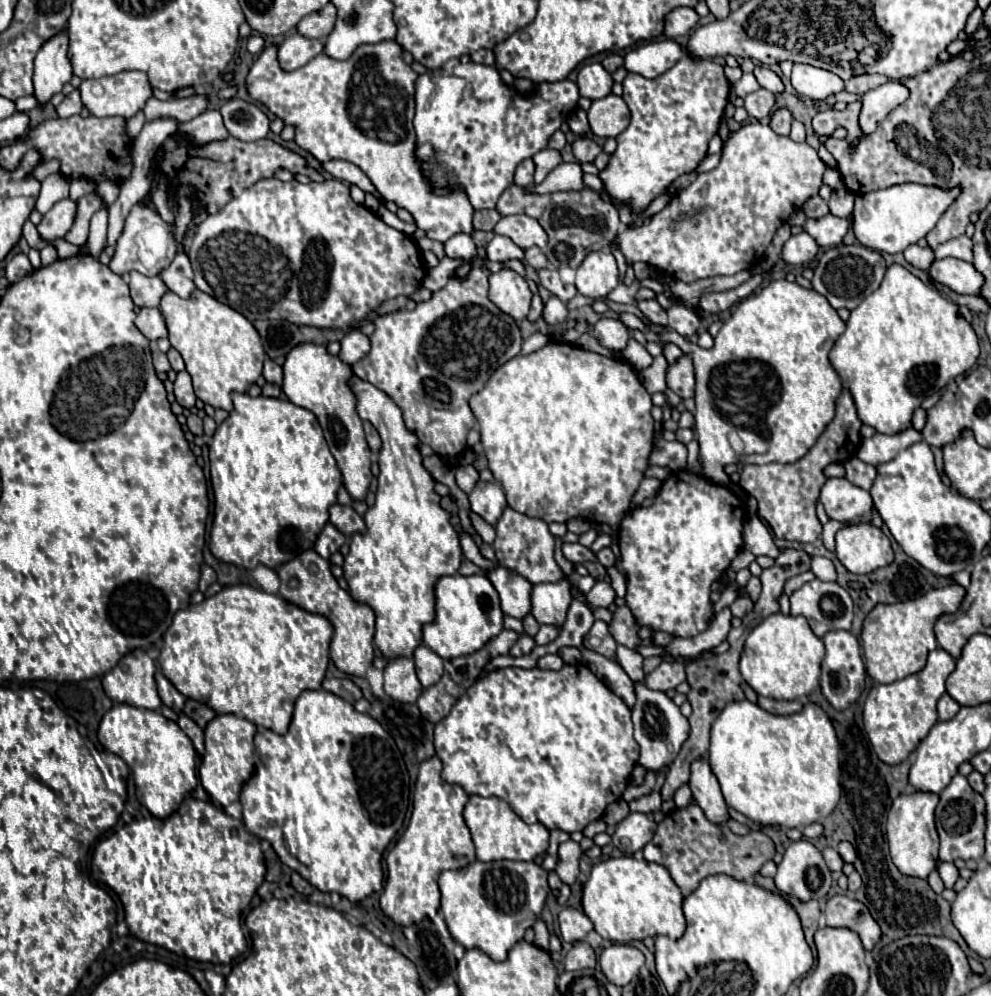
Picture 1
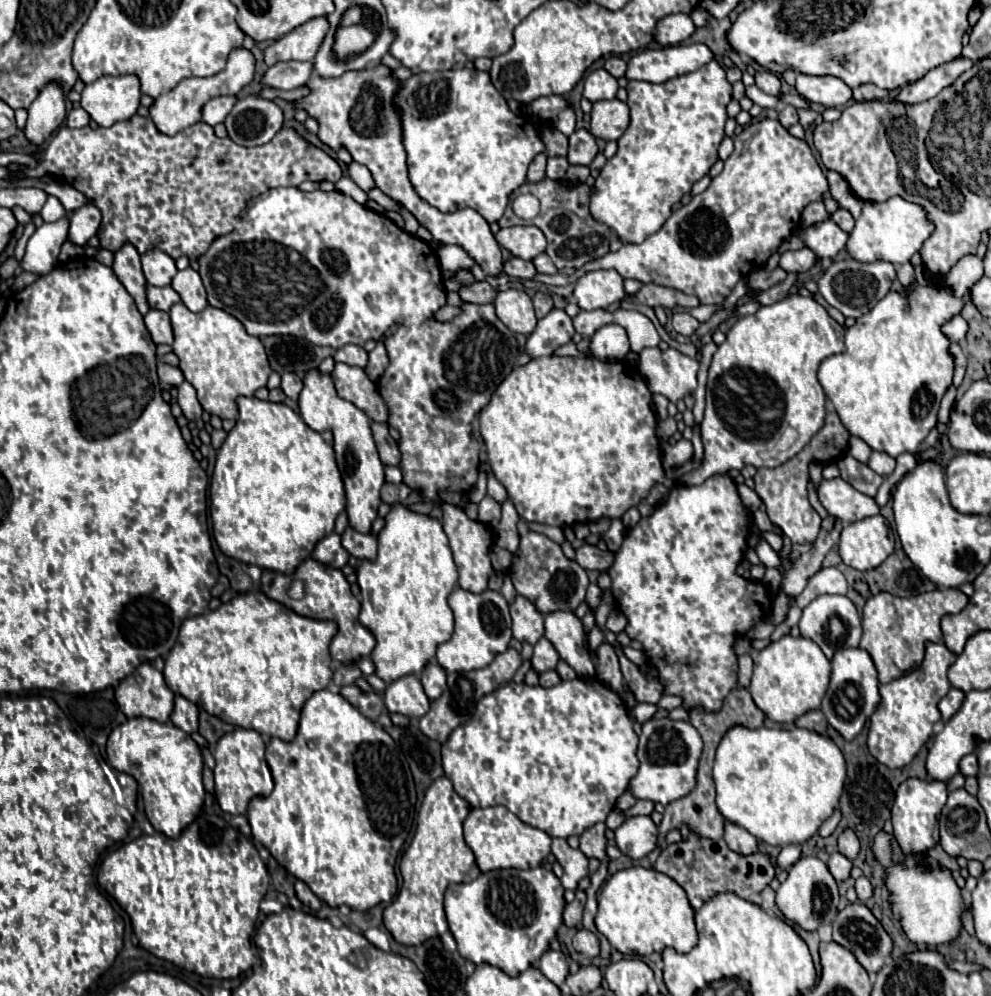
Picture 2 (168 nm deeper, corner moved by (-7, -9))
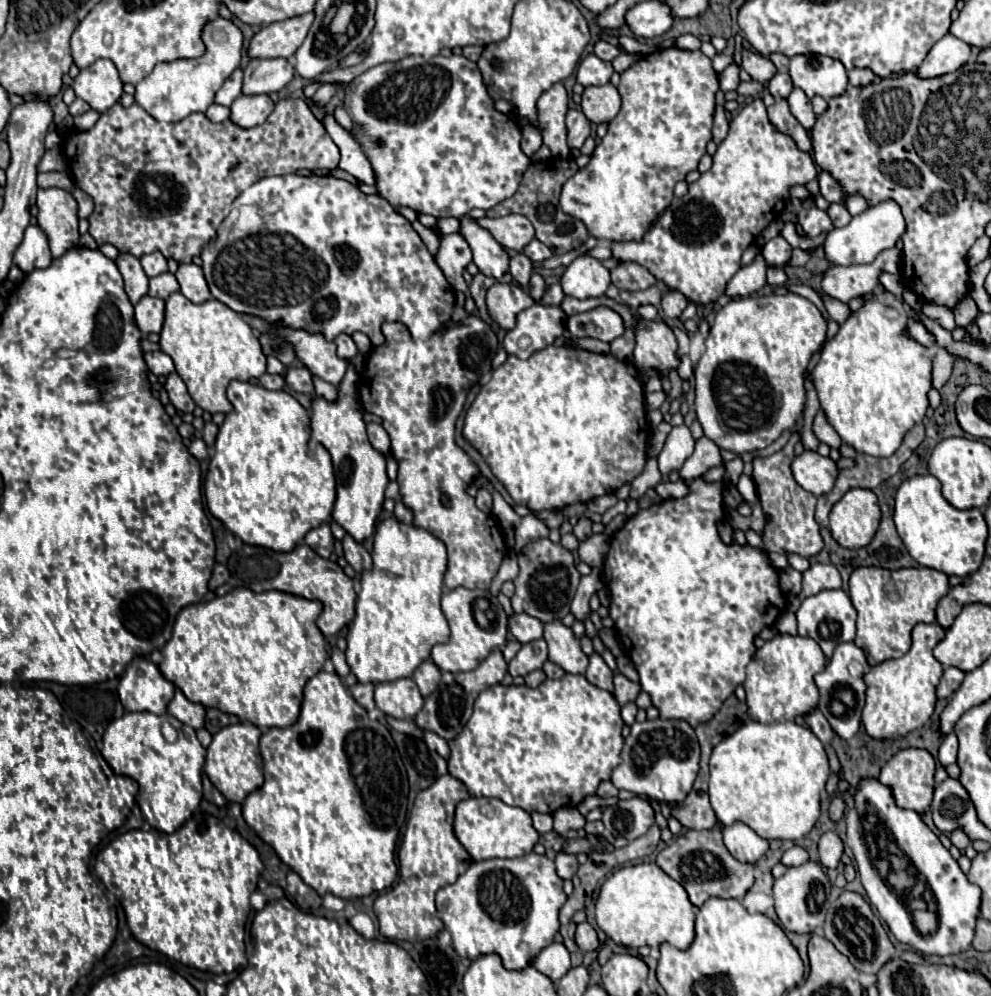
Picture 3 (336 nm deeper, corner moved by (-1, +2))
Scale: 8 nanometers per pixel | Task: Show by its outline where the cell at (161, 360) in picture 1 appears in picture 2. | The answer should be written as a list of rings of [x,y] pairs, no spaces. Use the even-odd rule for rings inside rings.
[[[158,362],[158,378],[164,384],[170,384],[170,386],[180,386],[184,382],[184,376],[182,376],[180,368],[164,364],[164,362]]]

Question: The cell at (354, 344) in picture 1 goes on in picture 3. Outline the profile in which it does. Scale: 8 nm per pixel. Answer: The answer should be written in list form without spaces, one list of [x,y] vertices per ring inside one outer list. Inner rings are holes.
[[[342,333],[342,335],[338,335],[336,339],[334,339],[334,343],[338,345],[338,355],[342,357],[342,359],[352,359],[354,355],[356,355],[356,343],[352,341],[352,337],[350,335],[346,335],[346,333]]]

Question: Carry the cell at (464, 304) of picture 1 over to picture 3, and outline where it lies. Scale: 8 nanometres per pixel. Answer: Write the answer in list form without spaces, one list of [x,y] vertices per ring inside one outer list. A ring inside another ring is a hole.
[[[466,315],[460,325],[440,327],[426,341],[412,341],[408,327],[402,323],[386,323],[384,337],[386,343],[370,353],[366,369],[362,371],[364,385],[360,385],[360,403],[368,413],[382,417],[382,425],[392,441],[392,455],[398,463],[400,499],[414,511],[414,523],[442,539],[448,547],[448,569],[444,575],[444,585],[448,589],[488,589],[502,563],[506,545],[502,541],[498,523],[492,521],[492,515],[480,511],[474,505],[474,499],[466,493],[466,487],[478,475],[478,467],[468,457],[468,453],[456,445],[454,427],[472,385],[480,383],[488,373],[494,371],[492,359],[500,349],[498,335],[478,315]]]

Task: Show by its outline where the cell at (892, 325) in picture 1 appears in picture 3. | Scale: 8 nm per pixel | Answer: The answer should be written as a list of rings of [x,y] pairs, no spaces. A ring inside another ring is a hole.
[[[878,287],[872,297],[840,325],[838,333],[822,349],[820,361],[812,371],[814,387],[828,421],[834,425],[844,443],[872,457],[890,457],[900,447],[904,435],[916,423],[922,423],[928,409],[928,391],[932,389],[932,357],[924,345],[908,337],[906,325],[908,311],[902,299],[886,289],[880,291]]]

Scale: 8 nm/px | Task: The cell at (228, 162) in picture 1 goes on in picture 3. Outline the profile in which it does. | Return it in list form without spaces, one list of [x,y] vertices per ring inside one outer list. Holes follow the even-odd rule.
[[[304,99],[278,101],[272,115],[260,127],[248,131],[228,119],[224,123],[212,123],[204,113],[192,113],[176,123],[160,123],[136,103],[132,107],[116,103],[100,115],[92,129],[68,131],[64,155],[76,187],[92,195],[96,203],[90,233],[98,245],[112,243],[118,251],[132,253],[134,257],[160,251],[178,263],[190,263],[192,257],[200,255],[204,243],[216,235],[220,223],[230,213],[232,201],[244,187],[262,177],[296,173],[298,169],[332,171],[340,159],[338,147]]]

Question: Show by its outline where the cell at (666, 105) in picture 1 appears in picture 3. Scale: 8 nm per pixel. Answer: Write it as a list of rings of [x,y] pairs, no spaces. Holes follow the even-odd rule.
[[[678,47],[656,49],[644,55],[620,77],[618,93],[622,95],[622,109],[608,123],[608,133],[594,149],[590,163],[562,187],[560,205],[564,213],[582,219],[596,239],[640,241],[644,231],[670,205],[674,185],[690,171],[696,171],[698,161],[706,153],[706,143],[712,139],[714,97],[720,87],[712,61],[702,51],[682,51]]]

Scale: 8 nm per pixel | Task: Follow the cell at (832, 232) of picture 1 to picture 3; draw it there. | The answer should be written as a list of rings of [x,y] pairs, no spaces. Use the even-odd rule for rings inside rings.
[[[804,205],[798,211],[798,221],[808,237],[818,237],[820,233],[830,233],[834,229],[828,213],[818,209],[816,205]]]

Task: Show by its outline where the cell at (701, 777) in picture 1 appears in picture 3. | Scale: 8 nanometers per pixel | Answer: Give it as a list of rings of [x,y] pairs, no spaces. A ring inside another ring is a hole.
[[[740,821],[732,823],[730,827],[724,827],[722,833],[726,849],[742,863],[756,863],[768,851],[768,841],[756,835],[756,831],[752,831],[748,825]]]

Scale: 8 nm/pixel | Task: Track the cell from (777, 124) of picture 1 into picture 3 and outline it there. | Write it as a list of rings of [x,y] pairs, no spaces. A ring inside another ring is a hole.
[[[786,71],[782,73],[776,73],[770,81],[768,81],[768,91],[772,93],[774,99],[788,99],[790,93],[792,93],[794,85],[792,85],[792,79]]]

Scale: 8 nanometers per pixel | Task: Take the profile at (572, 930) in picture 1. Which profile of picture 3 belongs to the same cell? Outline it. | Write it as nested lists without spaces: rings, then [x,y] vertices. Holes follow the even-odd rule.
[[[578,923],[574,939],[576,939],[576,945],[580,947],[580,951],[596,951],[600,947],[598,935],[590,923]]]

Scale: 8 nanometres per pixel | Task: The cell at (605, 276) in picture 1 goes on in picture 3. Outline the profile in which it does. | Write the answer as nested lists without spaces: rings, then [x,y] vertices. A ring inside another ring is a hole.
[[[576,257],[562,275],[562,289],[576,299],[602,297],[610,285],[610,271],[594,257]]]

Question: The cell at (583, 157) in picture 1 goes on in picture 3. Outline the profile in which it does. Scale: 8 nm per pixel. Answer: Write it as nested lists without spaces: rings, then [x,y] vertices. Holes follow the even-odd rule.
[[[568,111],[566,115],[566,129],[568,129],[568,147],[580,149],[584,141],[590,137],[590,123],[582,111]]]

